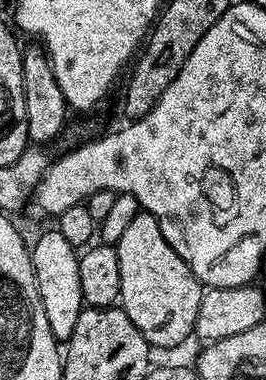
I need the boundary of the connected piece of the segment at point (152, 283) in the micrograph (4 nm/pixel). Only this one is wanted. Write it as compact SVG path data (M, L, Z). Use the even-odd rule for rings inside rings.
M146 212L133 216L115 251L117 260L121 260L121 309L137 324L149 345L168 348L194 335L204 287L189 264L165 240L159 219Z

